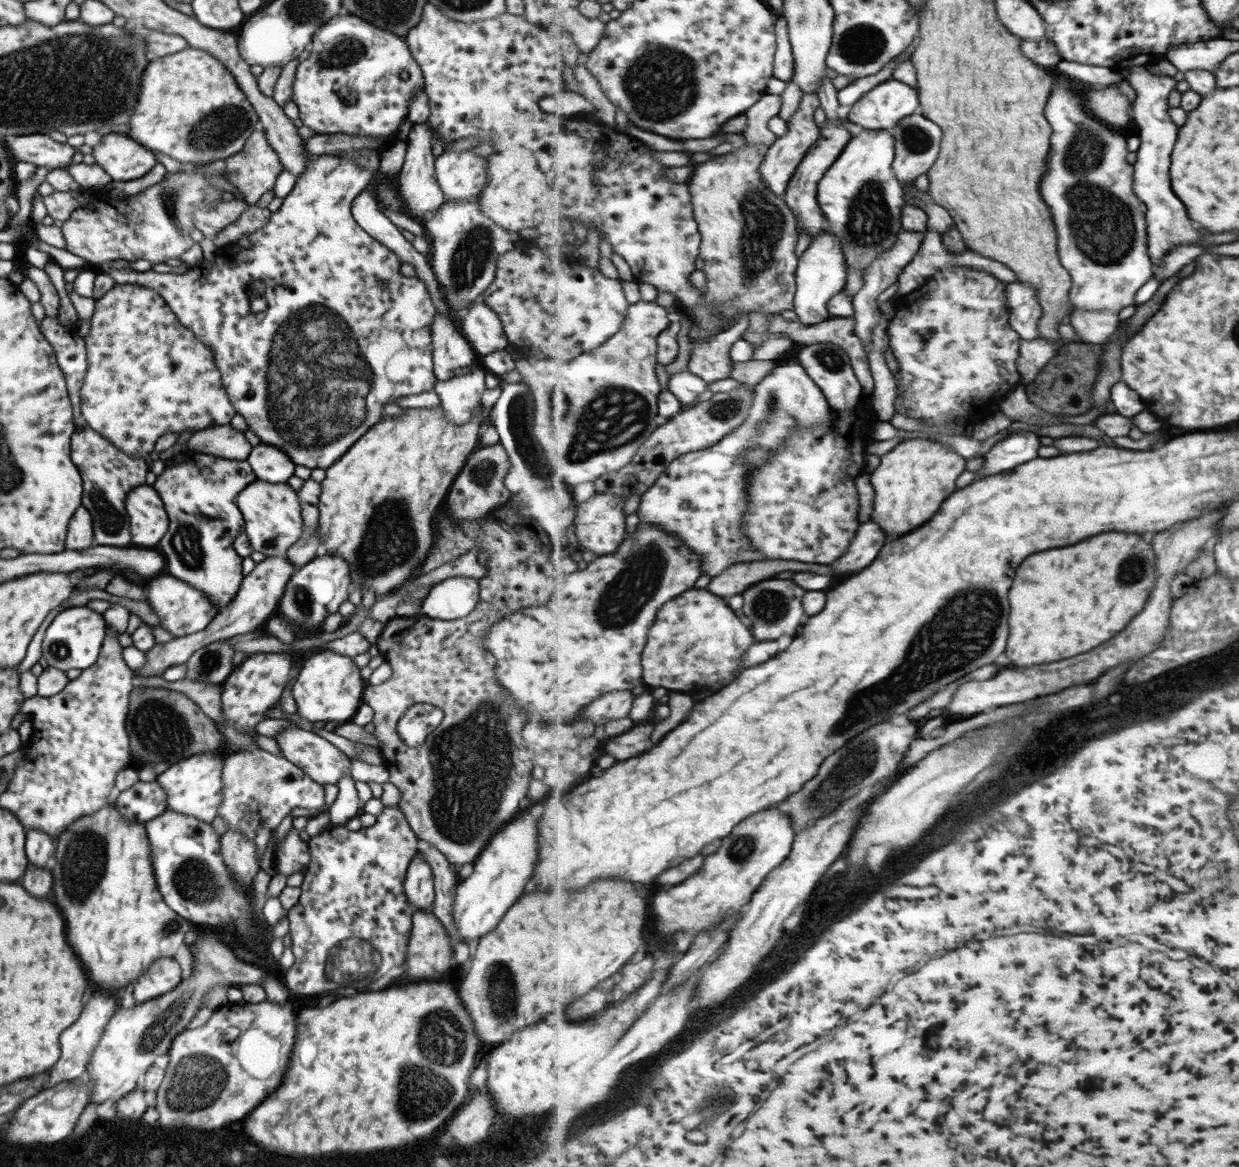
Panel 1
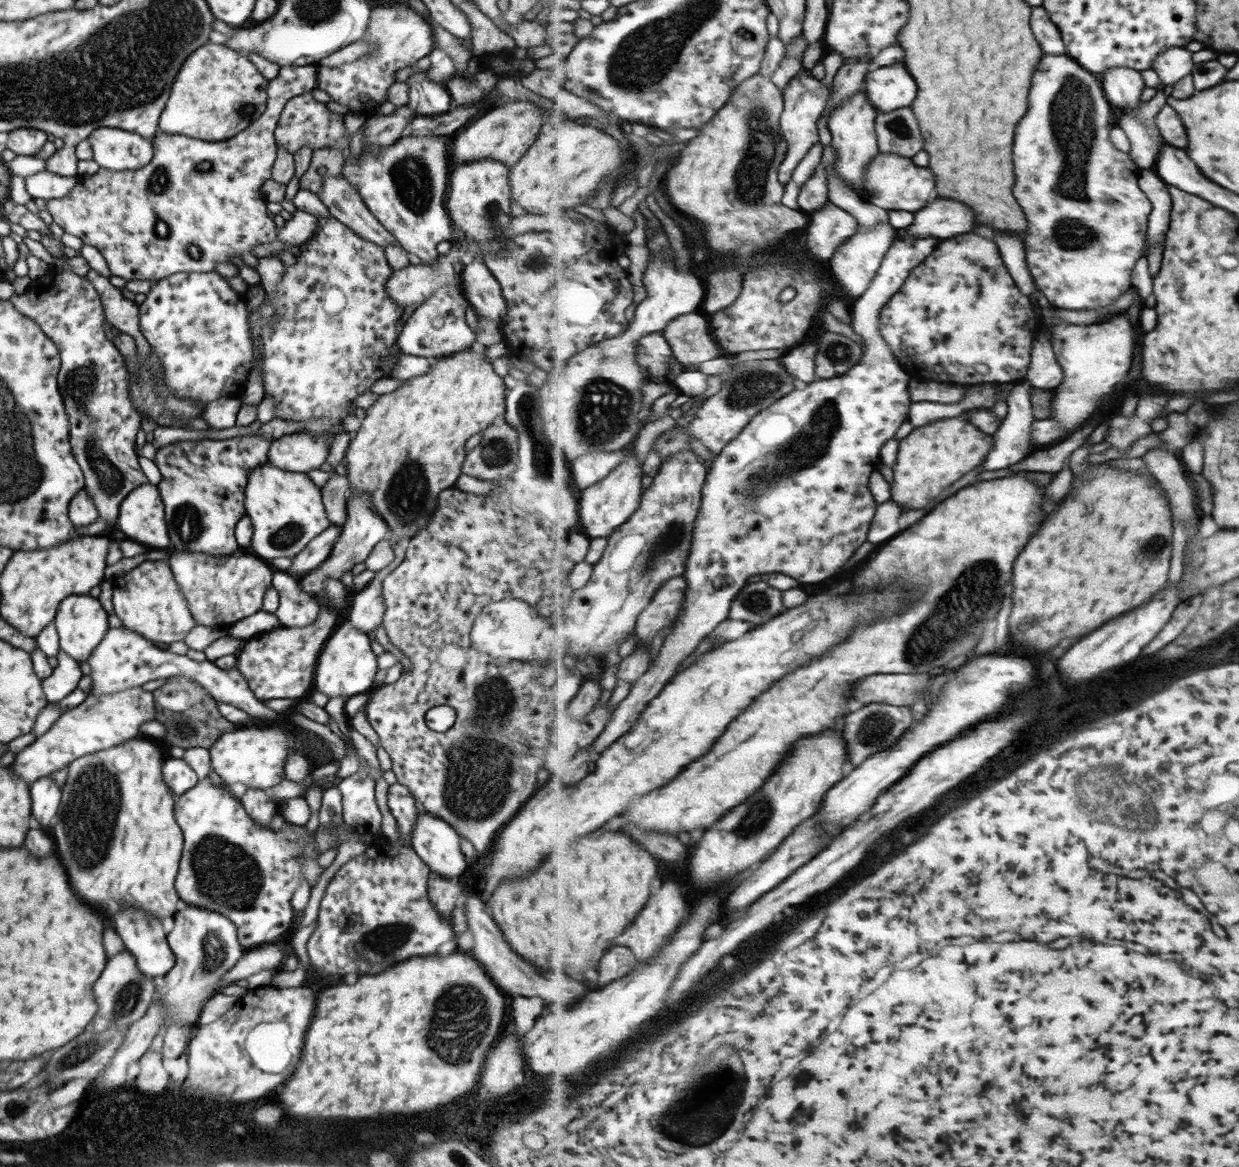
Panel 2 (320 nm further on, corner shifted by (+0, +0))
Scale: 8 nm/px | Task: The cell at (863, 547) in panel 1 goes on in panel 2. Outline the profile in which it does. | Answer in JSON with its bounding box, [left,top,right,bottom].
[868,499,903,546]

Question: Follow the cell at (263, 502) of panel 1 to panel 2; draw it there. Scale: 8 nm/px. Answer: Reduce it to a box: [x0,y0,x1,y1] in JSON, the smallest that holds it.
[244,462,329,560]

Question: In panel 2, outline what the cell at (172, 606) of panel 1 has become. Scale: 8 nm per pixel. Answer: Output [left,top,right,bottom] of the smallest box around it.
[167,550,273,627]

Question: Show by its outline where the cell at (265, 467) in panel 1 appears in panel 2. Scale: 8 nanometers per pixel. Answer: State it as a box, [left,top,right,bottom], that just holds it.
[267,433,329,473]

